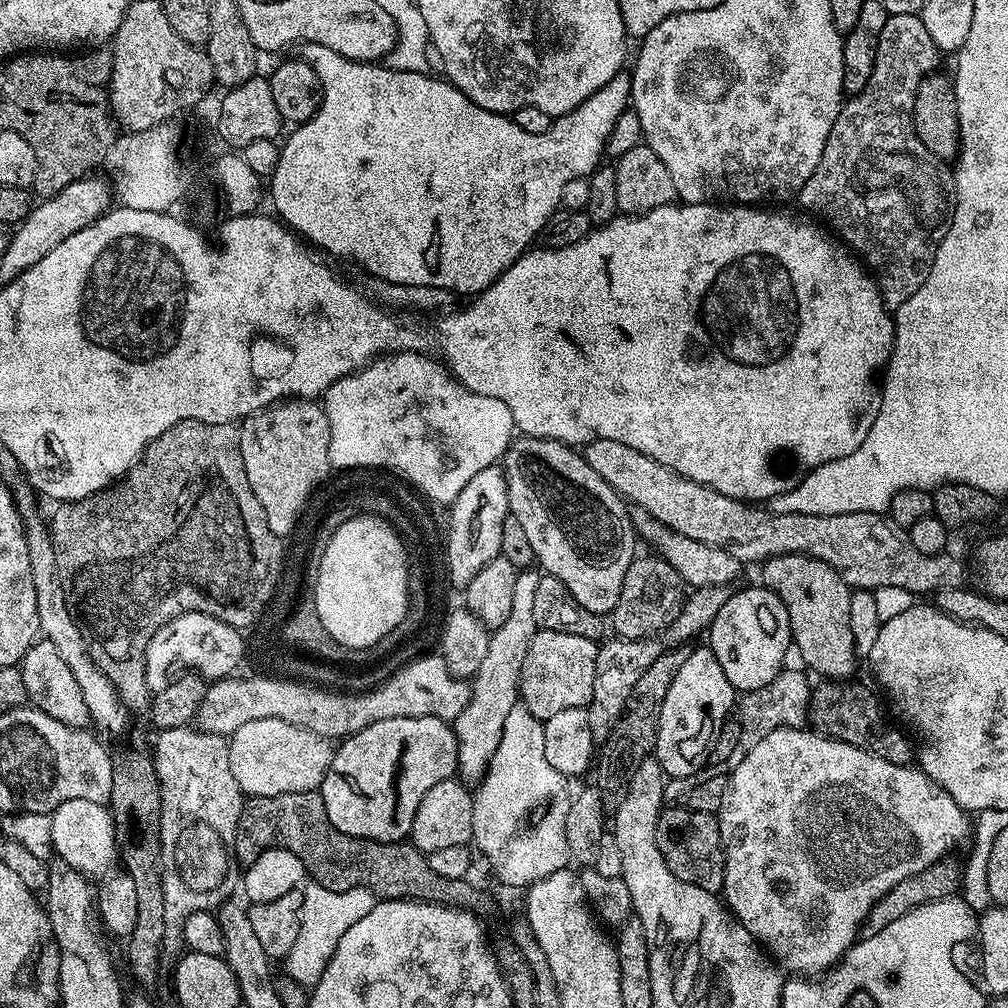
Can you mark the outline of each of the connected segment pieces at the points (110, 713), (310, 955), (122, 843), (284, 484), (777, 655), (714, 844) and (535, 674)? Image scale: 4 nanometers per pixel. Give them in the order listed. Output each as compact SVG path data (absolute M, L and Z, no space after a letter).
M28 496L19 497L18 507L25 519L31 522L25 527L26 546L30 550L30 574L34 578L34 602L38 602L38 626L40 627L40 636L48 640L58 650L58 654L65 660L66 666L74 674L74 679L78 682L78 687L82 689L82 699L86 701L86 710L88 711L89 721L96 724L95 731L109 732L112 736L120 736L128 728L128 719L130 713L125 708L120 695L114 690L114 686L102 670L94 662L94 658L88 653L86 642L82 638L82 630L78 630L78 622L66 610L66 598L62 594L62 582L58 582L58 570L54 567L54 548L52 546L52 537L47 523L44 524L35 518L36 512L32 509L32 500Z
M325 884L303 885L304 901L302 902L302 914L300 915L300 929L298 939L294 946L290 946L290 954L282 961L282 968L287 972L289 968L296 968L296 972L286 974L287 979L293 984L311 986L318 982L322 976L322 970L326 968L326 962L330 960L336 947L338 938L358 922L358 918L370 914L370 910L378 903L378 897L365 888L351 888L336 892Z
M128 752L112 769L112 798L110 801L112 821L116 827L116 851L123 871L134 881L134 891L138 894L138 920L134 930L126 938L128 944L128 968L132 976L148 988L156 980L156 970L160 960L160 946L164 940L164 895L162 894L162 874L160 873L160 779L156 777L153 757L144 752Z
M289 398L270 408L262 408L253 416L245 416L239 425L240 453L246 466L246 478L250 478L250 490L254 490L254 498L262 502L262 510L266 510L266 522L272 524L277 534L287 533L311 484L316 483L317 477L325 471L325 448L328 446L327 421L323 407L315 399Z
M763 586L755 587L744 588L741 592L733 591L722 606L722 610L718 610L712 627L706 633L706 639L709 640L707 643L718 658L718 666L726 670L726 678L730 678L732 687L740 694L753 692L774 682L774 678L785 667L784 655L787 654L788 648L790 652L793 647L790 618L786 614L786 606L782 606L778 594Z
M665 807L656 823L656 841L662 858L666 858L666 866L682 882L707 892L719 893L723 889L724 850L720 846L720 821L713 813Z
M539 629L530 642L530 650L526 650L526 662L522 662L519 699L523 707L542 721L554 718L562 710L587 708L594 694L597 647L597 641L578 638L578 634Z

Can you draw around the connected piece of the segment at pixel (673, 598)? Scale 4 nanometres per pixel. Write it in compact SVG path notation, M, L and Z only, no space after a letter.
M638 556L622 582L619 600L610 614L610 626L621 639L651 639L667 631L686 599L686 585L681 576L662 556Z

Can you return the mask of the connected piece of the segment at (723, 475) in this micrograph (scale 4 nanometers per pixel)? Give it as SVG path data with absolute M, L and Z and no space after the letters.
M673 202L661 208L644 212L641 216L629 218L624 214L617 215L616 219L611 220L609 224L593 227L580 241L567 245L565 248L533 247L523 256L518 257L485 292L479 293L473 299L476 300L473 304L468 304L465 308L458 309L457 312L449 311L444 314L449 314L449 316L444 316L437 322L436 344L440 347L439 359L443 361L448 371L462 386L466 386L470 391L476 392L480 396L498 398L498 402L503 402L506 410L510 410L513 425L523 435L557 440L569 446L583 446L598 438L626 442L626 446L634 446L634 450L654 458L654 462L662 462L662 466L670 466L670 470L674 470L694 482L705 484L706 487L718 490L722 494L732 496L736 500L771 502L778 494L788 492L800 483L802 479L800 464L804 470L815 470L821 468L826 462L834 462L838 458L846 458L846 454L854 454L854 450L858 450L858 446L862 446L866 434L870 434L870 426L874 426L880 413L882 388L878 383L878 377L892 357L892 343L896 340L893 313L884 305L880 285L874 279L873 273L843 243L833 239L823 227L820 227L821 229L815 228L814 225L807 224L806 221L799 220L796 216L787 216L786 213L780 211L784 210L769 210L764 206L721 206L719 203L686 204Z

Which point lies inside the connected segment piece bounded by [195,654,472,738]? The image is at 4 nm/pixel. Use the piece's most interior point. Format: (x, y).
(424, 686)

